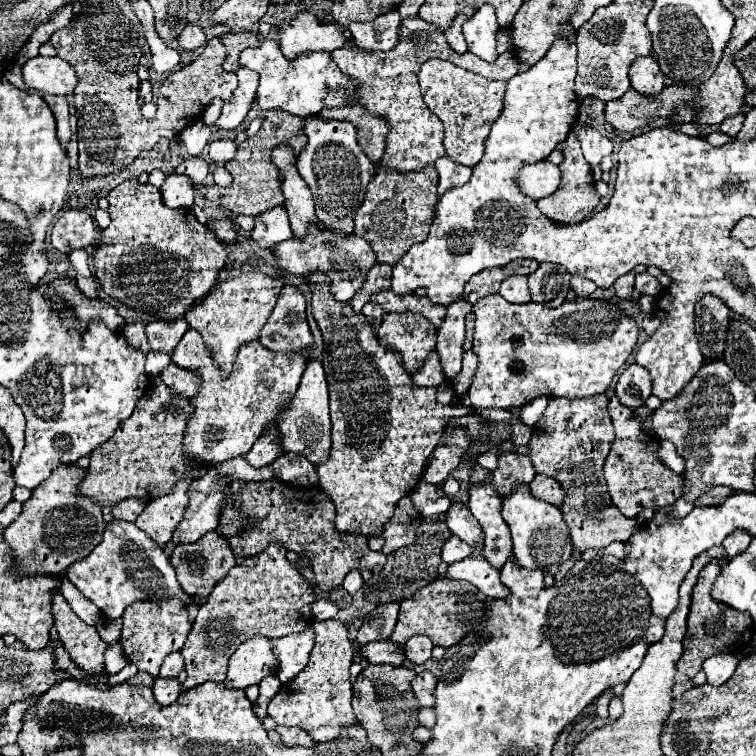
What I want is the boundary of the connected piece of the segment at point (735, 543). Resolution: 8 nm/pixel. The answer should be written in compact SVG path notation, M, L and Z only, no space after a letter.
M736 531L736 533L728 535L728 537L724 539L724 543L722 543L722 547L724 547L724 561L722 561L722 563L728 563L728 561L734 557L734 553L744 551L744 549L748 547L750 539L752 539L752 537L748 537L746 531Z

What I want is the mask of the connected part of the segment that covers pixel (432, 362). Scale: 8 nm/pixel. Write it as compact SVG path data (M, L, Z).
M434 349L434 353L430 353L426 357L424 365L416 373L412 373L412 385L416 385L416 387L436 387L436 385L440 385L440 381L446 381L446 377L442 373L438 353Z

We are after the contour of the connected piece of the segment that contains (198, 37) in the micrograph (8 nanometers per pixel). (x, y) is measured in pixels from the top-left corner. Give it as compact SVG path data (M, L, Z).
M186 25L186 29L178 37L178 45L180 45L182 51L188 51L188 53L192 53L198 47L206 45L206 35L204 35L202 27L198 27L198 25Z

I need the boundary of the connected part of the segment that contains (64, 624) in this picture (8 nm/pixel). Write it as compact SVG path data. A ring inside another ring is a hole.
M60 593L52 595L52 615L58 639L70 653L70 657L88 673L102 673L104 669L104 647L108 647L98 635L96 627L86 625L70 609Z

